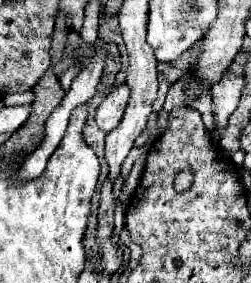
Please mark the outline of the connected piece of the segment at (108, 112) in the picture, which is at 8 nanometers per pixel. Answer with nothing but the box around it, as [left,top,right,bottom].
[96,84,130,132]

